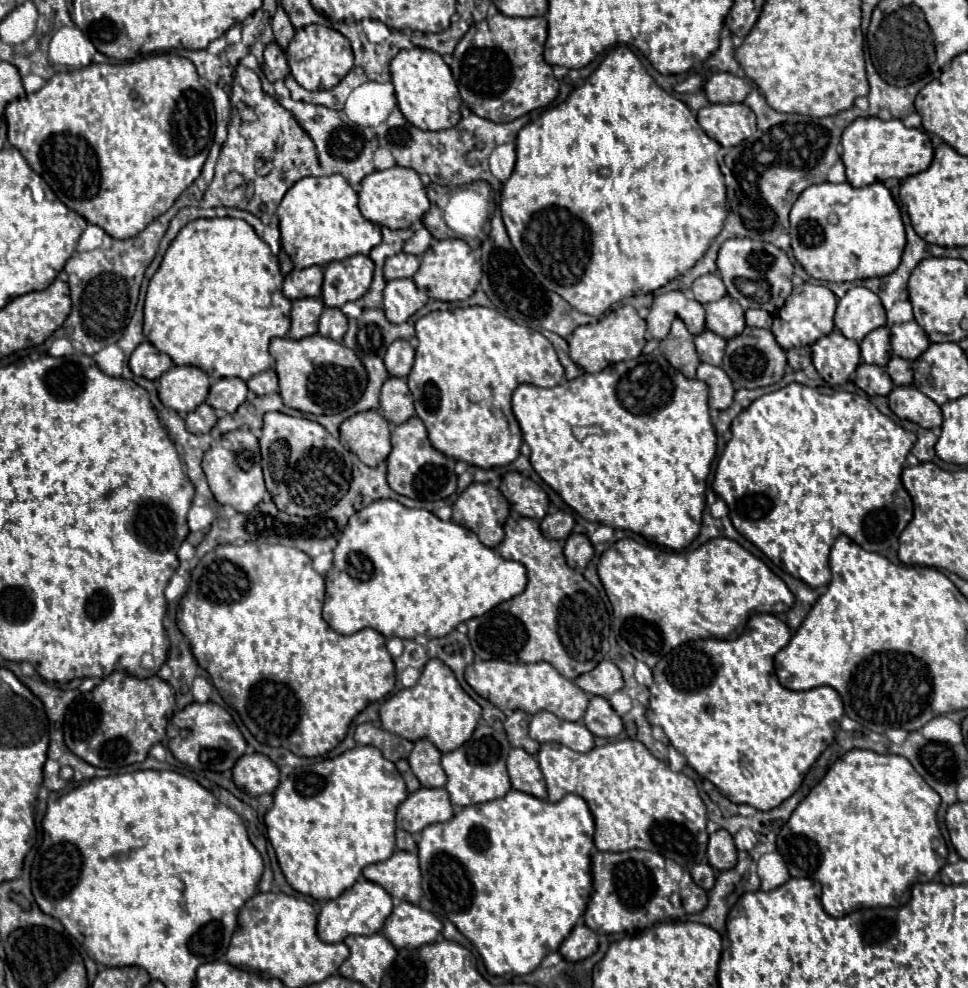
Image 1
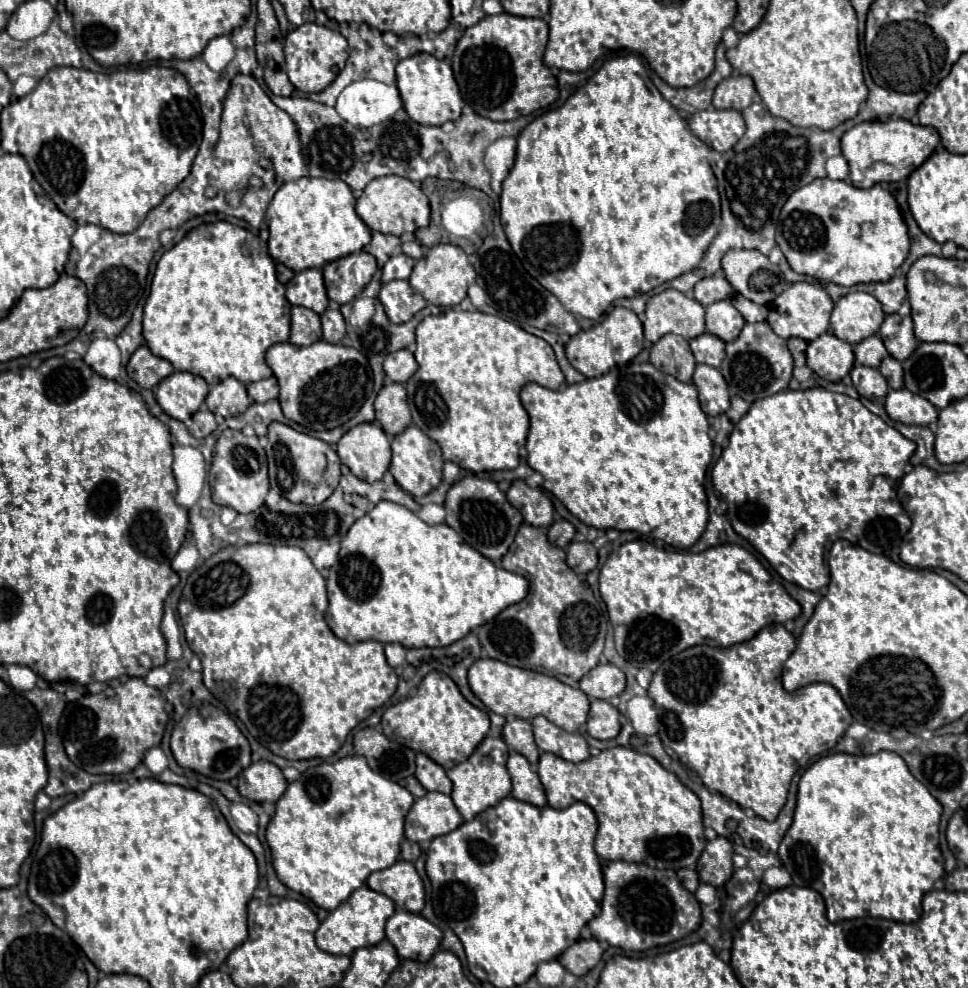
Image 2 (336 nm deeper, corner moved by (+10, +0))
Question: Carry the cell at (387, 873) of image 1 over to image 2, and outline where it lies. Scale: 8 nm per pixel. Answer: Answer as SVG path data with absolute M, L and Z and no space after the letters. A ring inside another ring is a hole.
M399 859L391 867L383 871L375 871L369 875L367 885L387 895L391 901L395 901L397 909L419 913L425 905L425 889L423 881L419 879L413 863Z

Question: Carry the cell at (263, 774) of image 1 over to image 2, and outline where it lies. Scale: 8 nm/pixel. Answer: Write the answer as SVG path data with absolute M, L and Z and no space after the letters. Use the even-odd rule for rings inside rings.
M271 761L251 763L249 767L245 767L245 771L241 771L241 775L237 775L237 781L239 793L257 803L275 803L287 787L287 779L283 777L281 769Z

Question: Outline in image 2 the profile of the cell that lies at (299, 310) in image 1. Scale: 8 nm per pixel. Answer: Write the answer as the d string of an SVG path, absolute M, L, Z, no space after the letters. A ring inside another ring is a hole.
M291 307L291 337L293 345L311 345L321 339L319 315L307 307Z

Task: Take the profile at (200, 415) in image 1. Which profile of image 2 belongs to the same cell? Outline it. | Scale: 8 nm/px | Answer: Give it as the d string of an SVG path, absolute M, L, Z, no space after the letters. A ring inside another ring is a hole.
M203 407L191 417L187 427L195 439L201 439L201 437L207 437L209 433L213 433L217 429L217 421L215 421L215 415Z

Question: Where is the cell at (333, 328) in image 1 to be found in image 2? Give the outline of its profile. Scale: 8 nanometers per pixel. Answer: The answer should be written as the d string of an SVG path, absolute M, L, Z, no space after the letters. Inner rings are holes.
M329 307L323 315L321 315L321 325L323 325L323 339L327 343L339 343L341 337L345 335L345 321L339 309Z

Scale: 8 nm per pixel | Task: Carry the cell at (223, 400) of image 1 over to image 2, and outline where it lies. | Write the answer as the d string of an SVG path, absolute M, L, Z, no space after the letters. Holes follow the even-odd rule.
M227 377L225 381L217 383L207 399L205 405L209 407L211 413L215 415L223 415L223 417L231 417L237 415L241 411L245 411L251 405L251 399L247 397L245 385L233 377Z

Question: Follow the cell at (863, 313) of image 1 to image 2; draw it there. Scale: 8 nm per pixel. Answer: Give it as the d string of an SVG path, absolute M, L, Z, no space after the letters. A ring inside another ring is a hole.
M849 293L835 303L831 329L839 339L855 345L875 335L885 319L881 303L869 293Z

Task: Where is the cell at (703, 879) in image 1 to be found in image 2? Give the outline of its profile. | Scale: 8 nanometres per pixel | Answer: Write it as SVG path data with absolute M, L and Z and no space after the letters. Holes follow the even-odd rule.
M681 869L681 871L677 871L677 875L679 875L679 879L681 879L681 883L683 883L683 887L687 891L691 891L691 893L697 891L697 887L699 887L699 875L697 875L697 871L693 871L693 869Z

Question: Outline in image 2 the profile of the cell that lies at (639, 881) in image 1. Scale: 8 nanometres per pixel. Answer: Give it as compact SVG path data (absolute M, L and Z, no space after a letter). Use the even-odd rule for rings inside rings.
M607 861L603 863L603 881L605 895L601 913L587 923L593 937L601 943L625 951L645 951L689 935L701 921L699 901L681 887L681 881L669 869L653 869L645 863Z

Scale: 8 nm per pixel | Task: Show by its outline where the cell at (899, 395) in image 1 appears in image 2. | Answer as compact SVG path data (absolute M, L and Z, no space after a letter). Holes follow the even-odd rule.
M891 389L885 399L885 411L893 421L905 425L931 425L937 421L935 407L921 395L913 395L909 389Z

